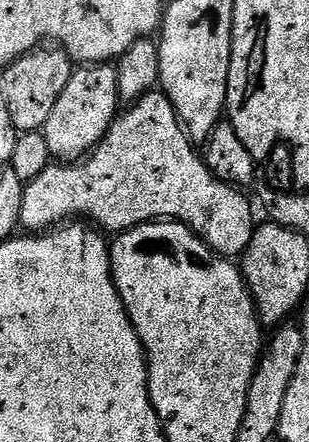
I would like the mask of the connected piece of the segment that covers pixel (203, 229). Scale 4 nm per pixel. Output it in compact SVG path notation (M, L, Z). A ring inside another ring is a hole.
M163 91L147 93L145 97L131 102L129 109L132 109L129 113L121 112L117 116L99 145L83 161L53 163L46 167L46 171L42 171L42 175L38 175L38 179L25 184L20 229L39 235L69 219L83 219L109 234L119 235L135 225L171 219L190 226L212 252L229 259L243 255L257 227L257 222L252 221L252 205L240 194L243 192L237 186L218 180L208 170L208 164L192 138L185 133L170 99Z

